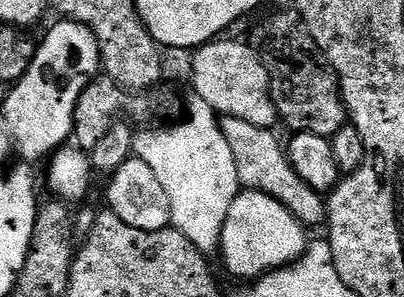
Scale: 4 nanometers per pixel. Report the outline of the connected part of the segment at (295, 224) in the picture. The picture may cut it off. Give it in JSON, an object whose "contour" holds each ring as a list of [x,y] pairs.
{"contour":[[[241,191],[232,200],[226,215],[224,230],[220,236],[219,256],[224,256],[224,265],[232,277],[255,279],[273,269],[283,269],[298,260],[310,244],[306,226],[278,199],[265,193]]]}

